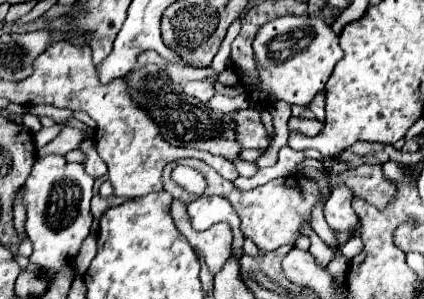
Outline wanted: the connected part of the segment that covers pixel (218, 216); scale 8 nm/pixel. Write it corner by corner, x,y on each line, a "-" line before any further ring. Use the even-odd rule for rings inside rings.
218,195
199,196
197,200
193,200
189,204
189,216
191,216
191,224
201,230
201,228
209,228
215,222
228,222
233,234
233,243
231,252
236,258
243,256
244,235
240,229
240,219
231,206
230,202

